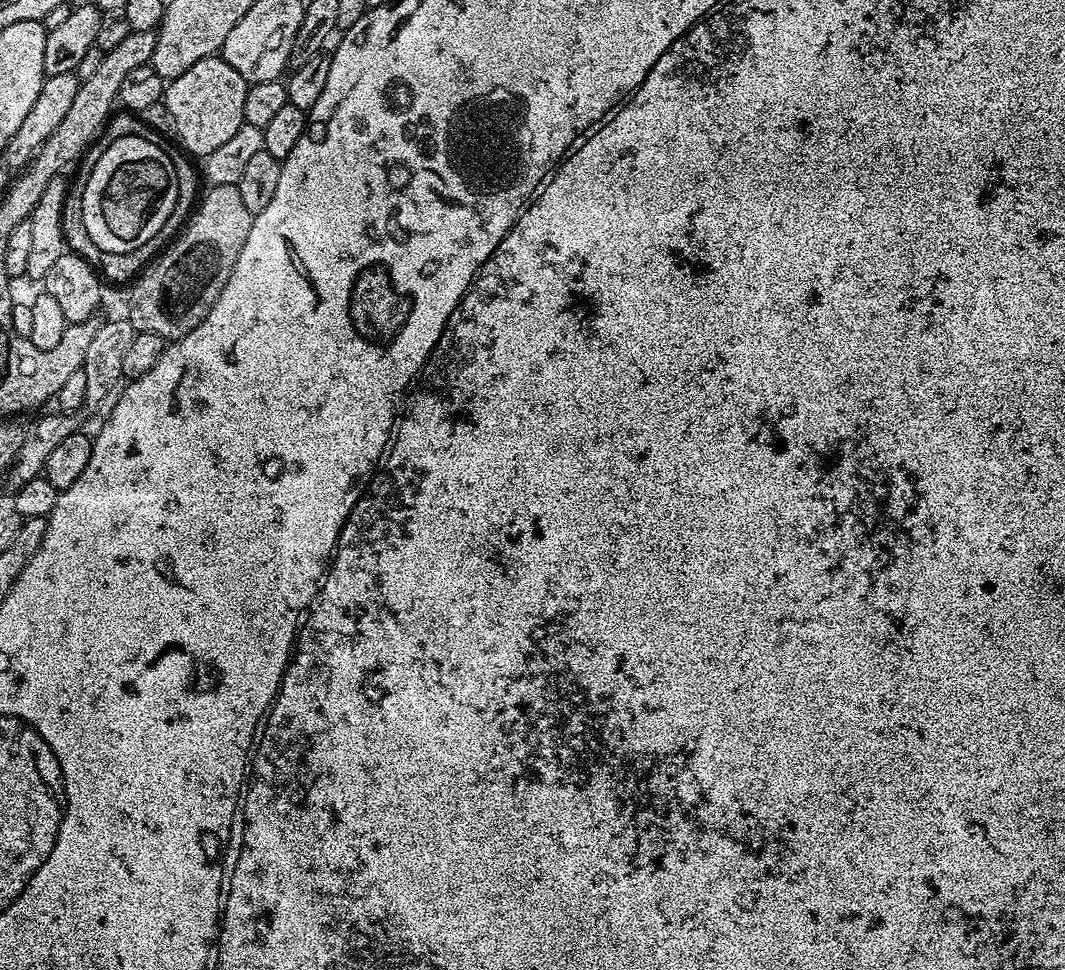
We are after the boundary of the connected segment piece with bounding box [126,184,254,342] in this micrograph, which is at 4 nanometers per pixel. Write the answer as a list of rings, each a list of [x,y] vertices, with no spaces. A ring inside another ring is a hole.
[[[234,184],[211,185],[199,197],[179,235],[137,278],[126,312],[133,328],[137,332],[158,334],[166,342],[181,340],[190,334],[190,330],[210,314],[218,294],[222,294],[222,286],[226,286],[230,270],[234,270],[234,262],[238,262],[238,254],[242,254],[242,246],[246,246],[253,215],[246,210],[242,194]]]

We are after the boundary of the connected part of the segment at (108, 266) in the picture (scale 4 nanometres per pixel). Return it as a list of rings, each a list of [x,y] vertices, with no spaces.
[[[120,110],[115,113],[105,124],[103,132],[97,136],[96,140],[89,148],[84,151],[78,163],[75,165],[76,173],[70,176],[68,180],[68,193],[66,194],[66,202],[62,202],[62,234],[64,235],[64,243],[69,253],[81,256],[87,264],[91,264],[97,273],[103,274],[105,277],[112,276],[120,268],[121,253],[107,252],[99,248],[94,242],[94,238],[90,238],[90,234],[86,231],[86,222],[82,222],[82,194],[86,194],[86,182],[90,178],[90,170],[94,170],[94,162],[98,162],[98,158],[102,158],[102,154],[106,154],[106,146],[110,146],[118,138],[123,136],[141,136],[147,140],[153,139],[154,132],[143,123],[139,115],[133,114],[127,110]]]

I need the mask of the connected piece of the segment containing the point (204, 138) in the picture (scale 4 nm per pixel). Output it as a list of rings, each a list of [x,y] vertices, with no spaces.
[[[219,54],[202,58],[202,62],[194,62],[194,66],[186,70],[186,74],[167,81],[163,102],[169,108],[172,117],[175,117],[178,140],[184,143],[181,144],[183,151],[193,157],[202,158],[218,146],[223,146],[238,131],[238,126],[245,124],[242,106],[246,103],[248,86],[242,74],[238,74],[238,70],[234,70],[234,66],[230,66],[230,62],[226,62]]]

